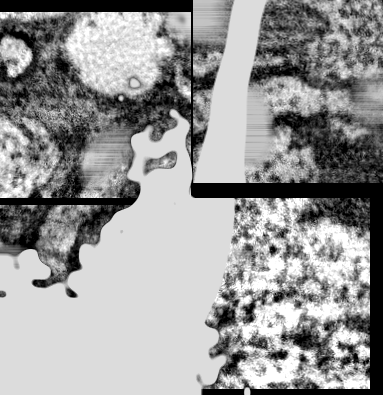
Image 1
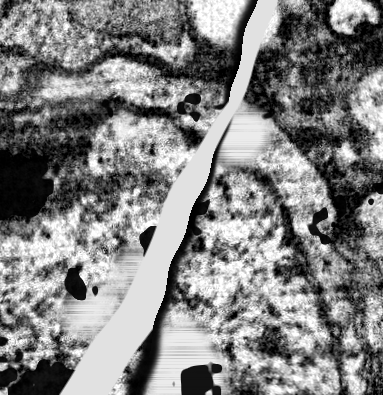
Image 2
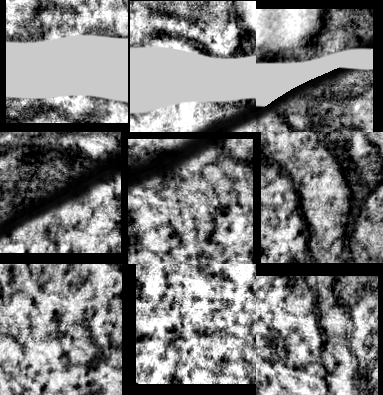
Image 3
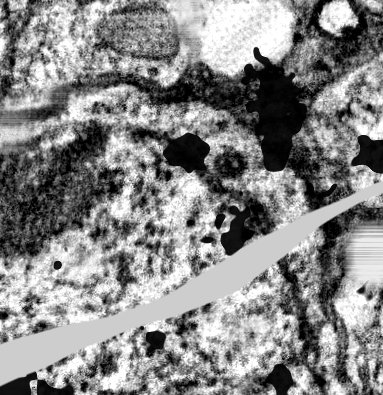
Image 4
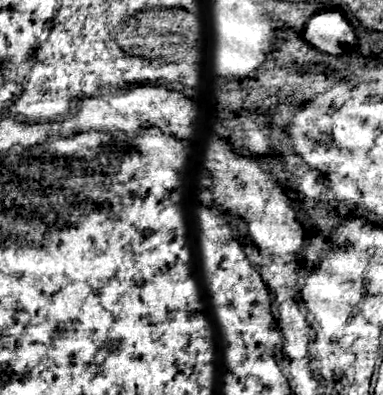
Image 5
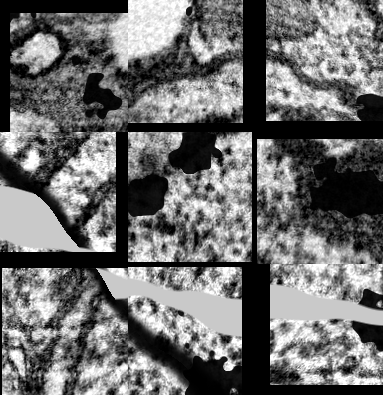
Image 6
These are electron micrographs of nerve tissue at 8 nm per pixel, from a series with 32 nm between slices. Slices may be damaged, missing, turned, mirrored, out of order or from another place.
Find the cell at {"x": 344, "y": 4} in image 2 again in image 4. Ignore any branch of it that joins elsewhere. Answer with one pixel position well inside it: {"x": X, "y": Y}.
{"x": 335, "y": 17}

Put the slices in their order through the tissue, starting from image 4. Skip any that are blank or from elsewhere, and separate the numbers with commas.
4, 5, 1, 6, 3, 2

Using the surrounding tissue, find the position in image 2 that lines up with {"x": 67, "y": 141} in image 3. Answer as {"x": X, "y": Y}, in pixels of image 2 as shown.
{"x": 18, "y": 122}

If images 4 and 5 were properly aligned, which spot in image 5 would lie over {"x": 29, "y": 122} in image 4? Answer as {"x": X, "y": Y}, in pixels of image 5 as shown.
{"x": 43, "y": 126}

